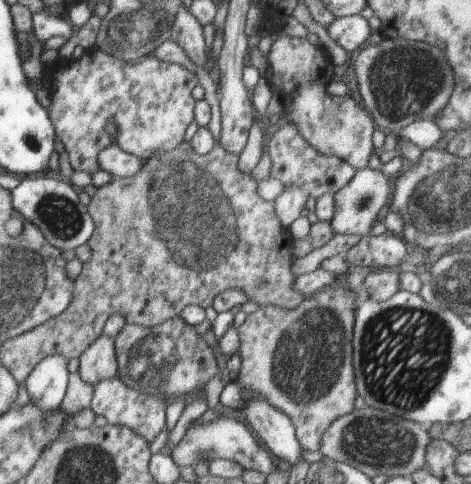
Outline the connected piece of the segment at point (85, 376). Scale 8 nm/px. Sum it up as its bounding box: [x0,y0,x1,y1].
[77,332,118,387]

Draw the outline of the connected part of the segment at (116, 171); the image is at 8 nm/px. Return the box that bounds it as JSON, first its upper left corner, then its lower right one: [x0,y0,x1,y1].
[98,144,144,177]

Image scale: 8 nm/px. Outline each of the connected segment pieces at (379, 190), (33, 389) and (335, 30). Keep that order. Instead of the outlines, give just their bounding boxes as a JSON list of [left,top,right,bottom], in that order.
[[331,167,392,236],[26,356,70,412],[328,15,372,54]]

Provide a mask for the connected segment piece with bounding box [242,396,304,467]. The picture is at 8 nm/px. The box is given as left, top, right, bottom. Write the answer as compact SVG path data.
M254 396L245 402L242 413L248 426L254 428L258 438L268 446L268 452L275 461L284 460L292 467L303 458L302 448L292 421L286 414L276 410L268 400Z

